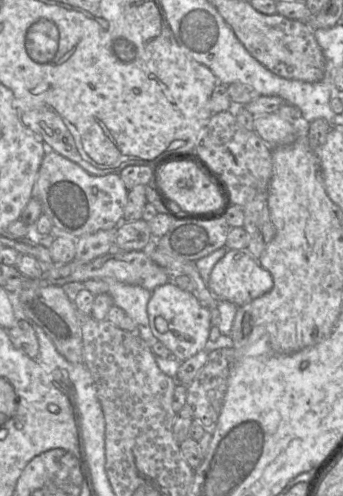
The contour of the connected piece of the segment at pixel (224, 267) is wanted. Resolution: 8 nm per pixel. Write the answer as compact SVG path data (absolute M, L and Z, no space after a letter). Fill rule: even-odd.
M229 249L213 267L207 287L217 301L229 301L241 307L269 292L273 278L247 250Z

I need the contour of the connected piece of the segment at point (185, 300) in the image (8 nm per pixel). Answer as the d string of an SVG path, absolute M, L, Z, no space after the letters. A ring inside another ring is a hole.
M173 280L152 291L147 312L149 327L155 338L160 340L179 361L185 361L208 348L211 329L211 312L193 292L179 288Z

